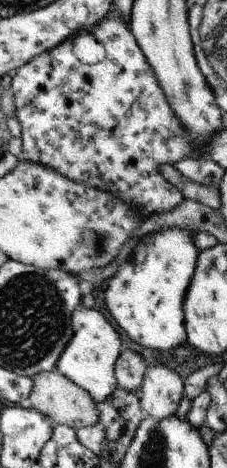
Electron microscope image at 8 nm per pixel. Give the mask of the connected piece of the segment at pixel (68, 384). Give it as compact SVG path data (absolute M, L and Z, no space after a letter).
M57 368L51 371L44 371L32 377L34 388L25 403L36 410L40 410L44 416L57 422L58 425L66 425L75 430L94 426L100 420L98 403L81 386L76 386L72 379L64 375Z

